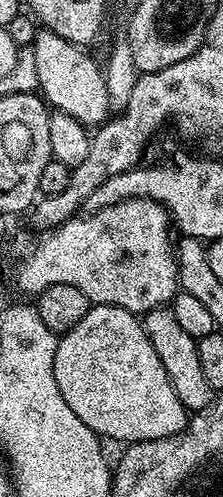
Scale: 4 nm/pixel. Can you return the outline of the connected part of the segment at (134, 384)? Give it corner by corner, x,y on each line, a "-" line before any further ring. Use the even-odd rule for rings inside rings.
92,304
85,319
59,337
53,375
57,379
57,387
61,387
61,399
65,399
73,415
77,415
77,419
98,433
100,438
112,437
122,443
156,441
177,435
187,426
189,411
181,399
177,399
177,391
173,391
173,383
169,383
169,375
165,375
161,359
157,359
157,351
153,351
153,343
149,343
145,335
142,320
121,307

